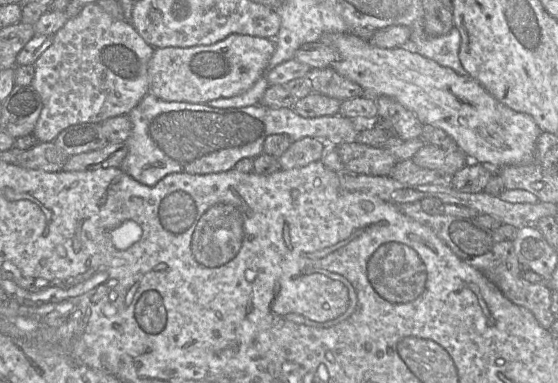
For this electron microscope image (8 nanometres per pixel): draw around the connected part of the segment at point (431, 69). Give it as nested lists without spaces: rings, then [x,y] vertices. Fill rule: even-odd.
[[[330,33],[324,35],[318,41],[322,41],[334,47],[338,51],[339,58],[330,67],[335,69],[342,76],[360,85],[363,89],[363,95],[370,96],[374,99],[376,99],[378,96],[389,96],[394,98],[405,108],[412,111],[422,124],[432,125],[434,127],[444,130],[450,137],[454,139],[457,145],[466,153],[471,161],[481,164],[490,163],[496,166],[499,170],[499,168],[502,166],[527,164],[533,160],[536,149],[536,141],[539,135],[542,133],[541,129],[539,128],[533,117],[526,113],[514,111],[513,109],[499,102],[488,91],[486,91],[486,89],[482,85],[480,85],[469,75],[461,76],[451,68],[441,66],[437,62],[424,57],[415,50],[411,49],[409,46],[397,48],[381,48],[370,44],[368,41],[353,33]]]

